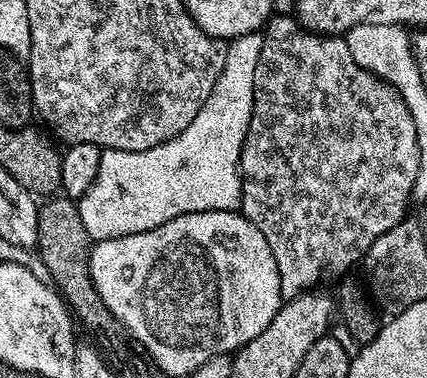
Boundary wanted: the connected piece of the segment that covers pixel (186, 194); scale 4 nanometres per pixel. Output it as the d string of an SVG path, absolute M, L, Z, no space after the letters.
M263 31L227 41L222 74L218 74L210 98L182 134L141 152L113 148L101 151L98 174L78 202L89 241L142 234L182 214L239 209L240 155L254 110L254 70L263 45Z

